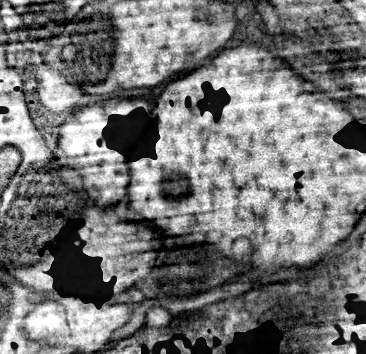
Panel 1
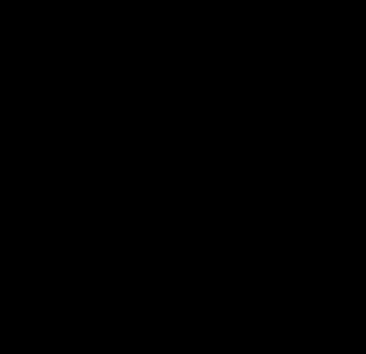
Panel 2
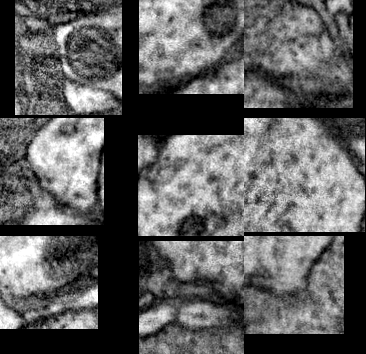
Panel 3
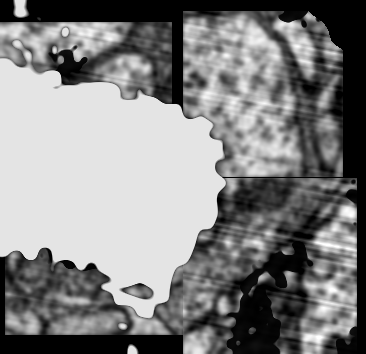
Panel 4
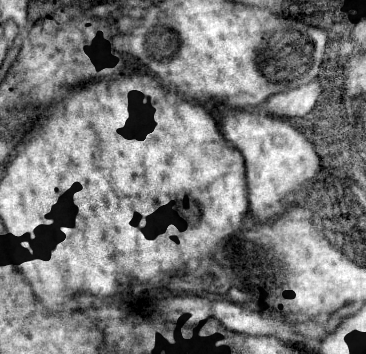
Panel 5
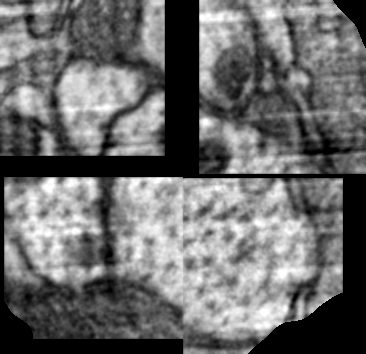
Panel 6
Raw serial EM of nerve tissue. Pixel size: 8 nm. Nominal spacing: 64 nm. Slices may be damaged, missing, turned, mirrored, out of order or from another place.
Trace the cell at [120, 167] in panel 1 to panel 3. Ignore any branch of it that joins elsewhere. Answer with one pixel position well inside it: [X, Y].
[65, 154]

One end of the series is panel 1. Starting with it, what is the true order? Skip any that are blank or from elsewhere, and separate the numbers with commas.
1, 4, 6, 5, 3

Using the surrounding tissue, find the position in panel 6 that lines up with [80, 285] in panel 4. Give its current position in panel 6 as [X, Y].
[91, 6]

